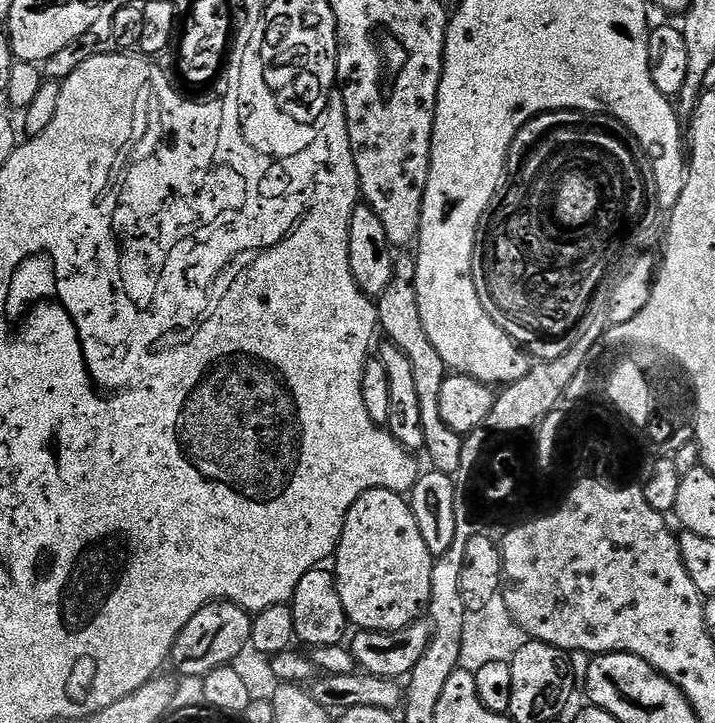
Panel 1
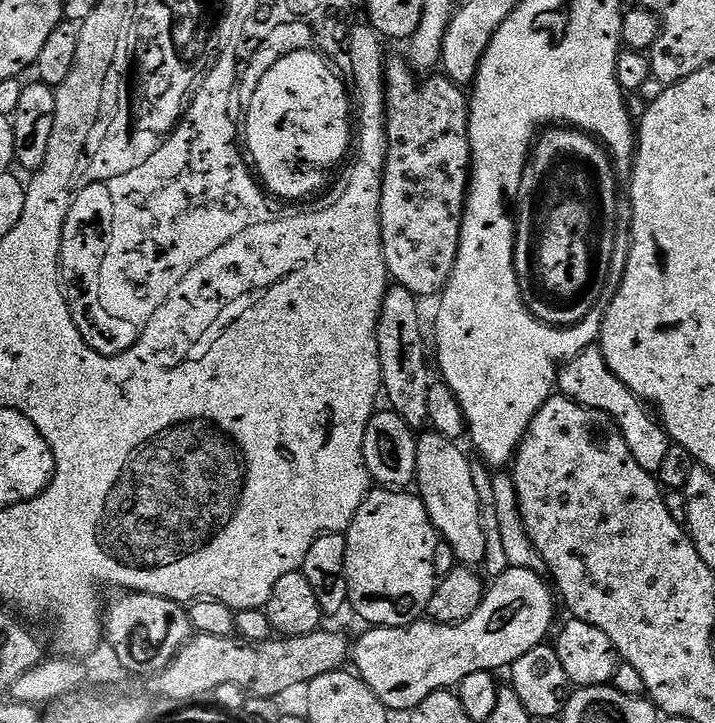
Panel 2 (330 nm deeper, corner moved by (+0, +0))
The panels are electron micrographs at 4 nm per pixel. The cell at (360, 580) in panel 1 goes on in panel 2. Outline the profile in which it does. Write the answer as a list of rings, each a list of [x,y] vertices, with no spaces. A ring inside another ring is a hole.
[[[383,486],[369,491],[346,533],[346,582],[351,611],[356,611],[365,620],[365,625],[377,628],[406,628],[416,623],[427,613],[428,603],[438,583],[434,570],[437,543],[437,530],[430,522],[430,514],[426,514],[426,506],[419,495]]]

